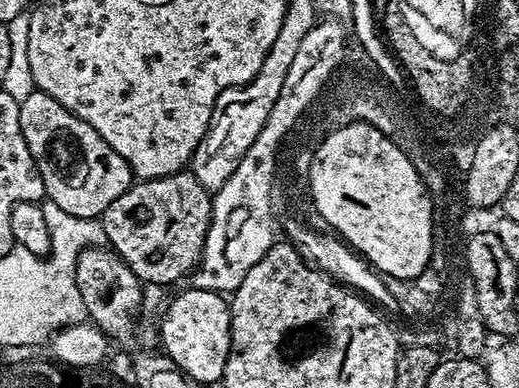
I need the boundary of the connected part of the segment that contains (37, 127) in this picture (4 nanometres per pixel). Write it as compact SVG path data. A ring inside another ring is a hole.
M38 90L29 94L29 98L19 101L19 109L21 110L21 134L25 134L25 146L29 146L29 154L33 154L33 162L43 179L43 191L46 199L52 200L57 206L61 206L61 210L65 210L65 214L73 214L77 218L94 220L102 217L103 212L109 210L109 205L117 202L117 198L121 198L121 194L126 193L123 184L133 183L133 173L125 162L125 158L121 158L121 154L117 154L117 150L113 150L113 146L101 146L101 156L103 156L101 162L107 160L107 168L101 166L101 174L93 174L89 184L85 186L85 190L69 190L59 176L55 176L55 172L53 172L59 168L51 168L53 164L57 164L57 160L45 160L45 158L55 154L55 152L45 152L45 146L65 144L65 146L71 146L75 150L81 148L81 143L73 132L57 130L57 128L63 128L65 124L67 126L71 124L71 120L69 120L70 111L65 110L65 106L61 106L61 102L49 98L49 94Z

